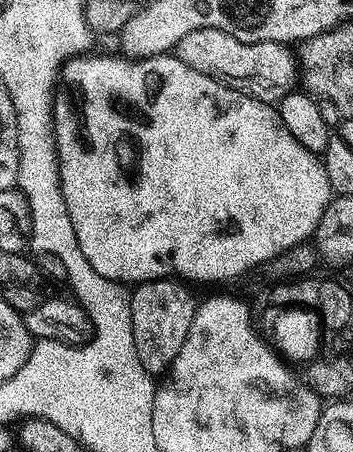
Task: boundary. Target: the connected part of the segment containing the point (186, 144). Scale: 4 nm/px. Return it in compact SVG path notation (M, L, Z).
M83 55L73 58L62 67L60 88L57 90L54 99L54 138L58 148L58 170L60 171L62 194L64 195L64 203L68 207L68 215L72 219L72 227L76 227L76 243L80 247L80 251L84 251L84 259L88 259L88 263L92 263L92 268L100 275L104 275L104 279L123 283L161 281L170 278L181 279L186 283L191 283L190 281L230 281L233 277L240 276L241 273L248 272L249 274L260 263L264 263L274 256L288 251L289 248L296 247L297 244L309 242L313 238L316 227L320 223L320 215L324 215L324 211L332 199L332 190L330 188L330 180L326 174L326 166L320 160L319 154L300 147L300 143L296 143L296 139L292 139L292 134L288 132L288 127L284 127L284 119L280 119L277 108L271 102L256 99L250 93L244 93L242 90L212 79L208 75L200 75L200 71L192 71L192 67L184 67L184 63L180 63L180 59L173 55L143 57L141 59L131 59L125 55L117 55L118 57L90 56Z

